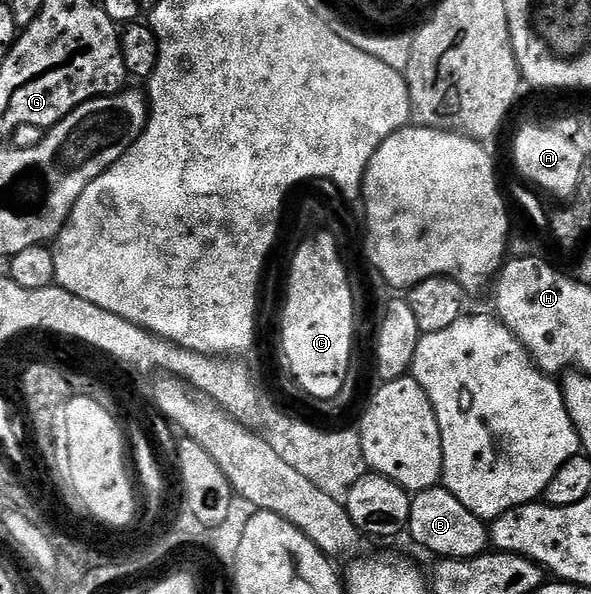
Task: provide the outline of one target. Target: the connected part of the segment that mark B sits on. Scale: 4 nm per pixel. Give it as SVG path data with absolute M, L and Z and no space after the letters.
M442 485L415 492L411 501L407 534L412 534L418 546L433 551L433 556L441 559L473 559L489 550L489 524L470 513L470 509L466 509L466 505L462 505L462 501L458 501L458 497L454 497L454 493Z

